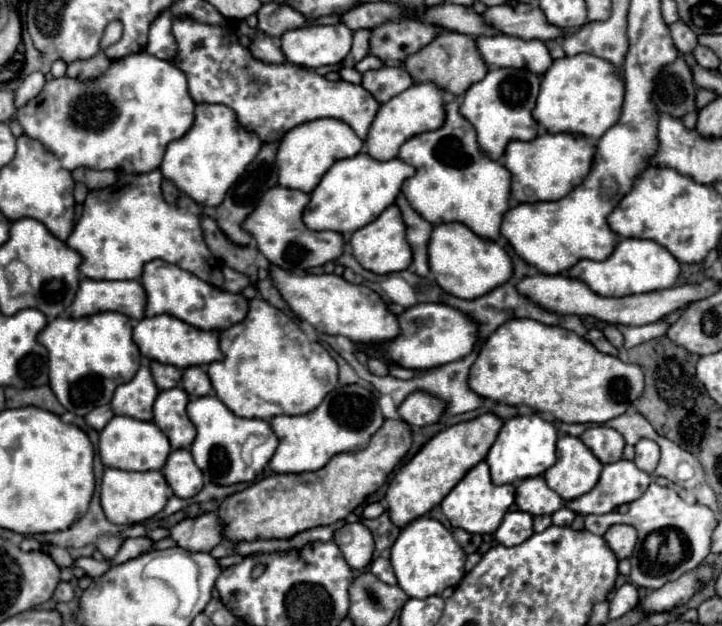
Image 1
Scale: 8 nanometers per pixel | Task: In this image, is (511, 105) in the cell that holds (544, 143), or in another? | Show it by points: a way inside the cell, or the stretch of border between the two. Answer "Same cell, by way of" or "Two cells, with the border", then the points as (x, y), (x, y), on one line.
Two cells, with the border (502, 161), (502, 158), (506, 150), (506, 145), (508, 145), (510, 141), (532, 141), (533, 138), (536, 138), (539, 135), (539, 132), (541, 130)

